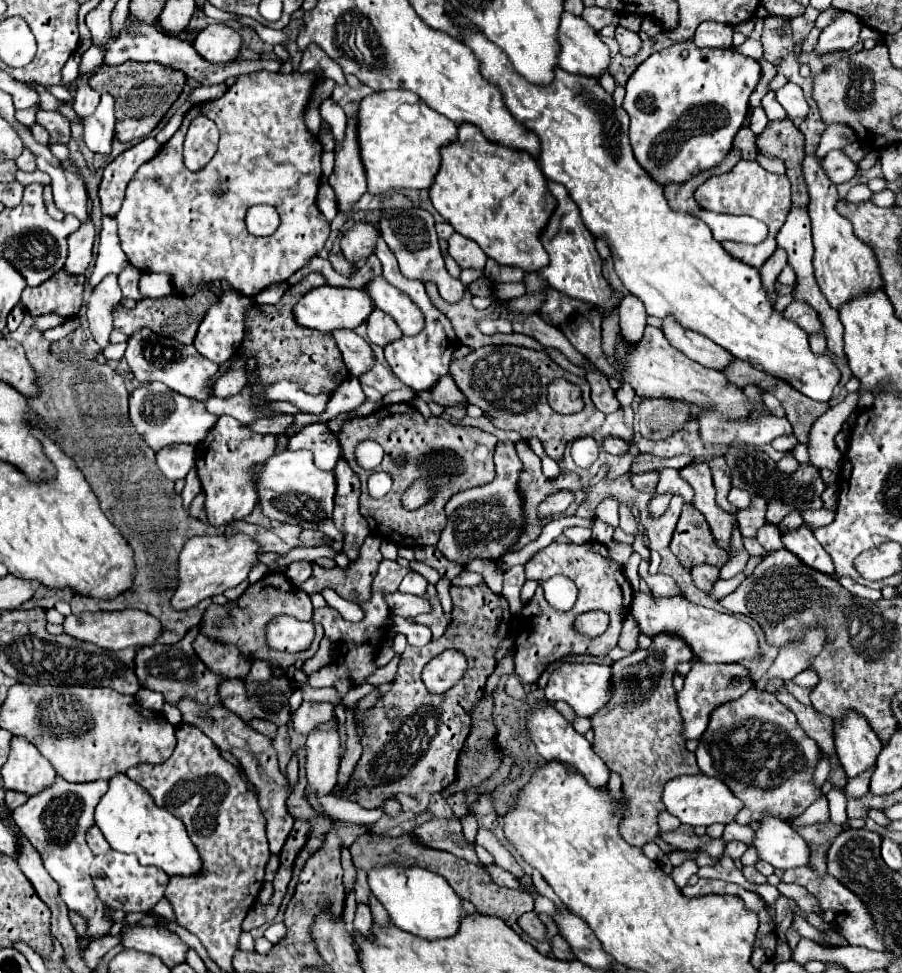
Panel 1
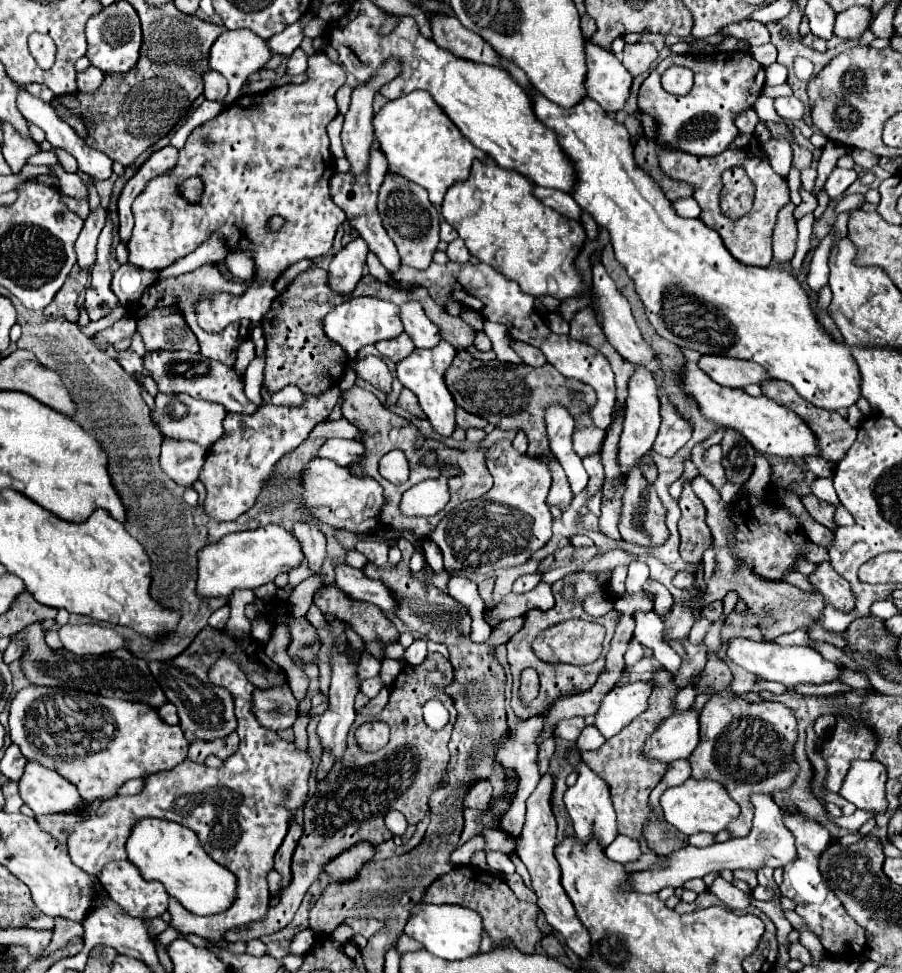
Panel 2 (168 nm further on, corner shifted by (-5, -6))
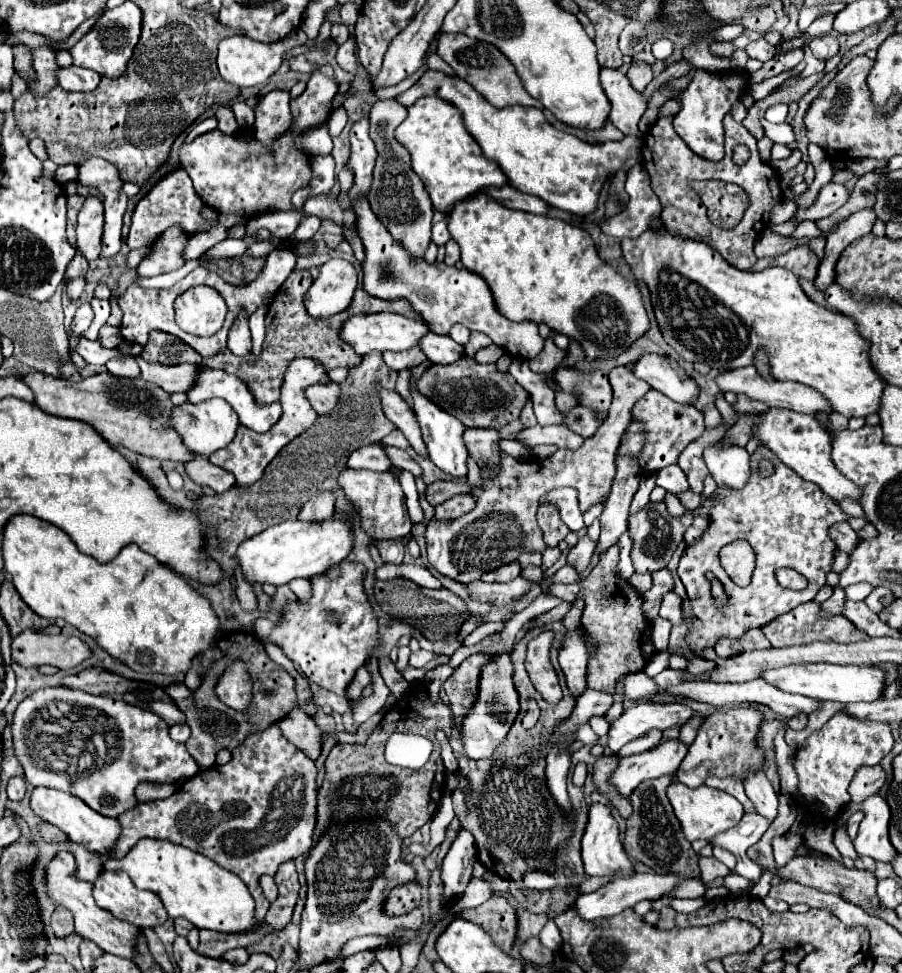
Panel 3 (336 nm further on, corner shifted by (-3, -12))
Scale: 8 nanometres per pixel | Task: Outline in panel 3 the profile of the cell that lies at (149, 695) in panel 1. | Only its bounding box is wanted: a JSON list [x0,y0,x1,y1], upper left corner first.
[170,723,190,743]

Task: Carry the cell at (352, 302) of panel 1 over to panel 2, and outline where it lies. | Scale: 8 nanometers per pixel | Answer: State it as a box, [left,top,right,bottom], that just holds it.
[324,297,404,359]

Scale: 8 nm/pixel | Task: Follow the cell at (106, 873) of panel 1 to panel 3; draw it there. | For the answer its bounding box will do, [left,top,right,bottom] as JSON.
[94,869,168,929]

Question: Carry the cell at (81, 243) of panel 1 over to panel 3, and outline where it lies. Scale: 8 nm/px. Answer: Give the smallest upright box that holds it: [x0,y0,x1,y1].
[78,195,104,261]

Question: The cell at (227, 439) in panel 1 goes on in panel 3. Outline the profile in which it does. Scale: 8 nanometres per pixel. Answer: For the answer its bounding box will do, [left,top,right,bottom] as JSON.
[210,357,330,487]

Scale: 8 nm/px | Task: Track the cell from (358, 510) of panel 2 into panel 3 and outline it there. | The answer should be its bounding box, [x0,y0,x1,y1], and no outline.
[338,469,412,541]

